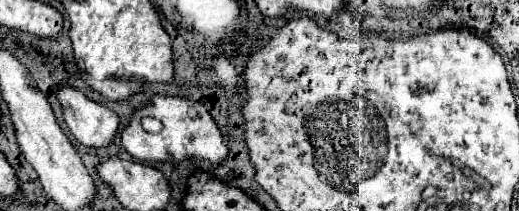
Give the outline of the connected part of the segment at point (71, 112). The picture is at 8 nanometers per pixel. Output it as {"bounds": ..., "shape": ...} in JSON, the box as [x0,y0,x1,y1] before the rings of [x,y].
{"bounds":[57,86,119,148],"shape":[[[69,86],[57,88],[57,100],[63,106],[65,122],[71,134],[87,148],[107,148],[119,128],[119,118],[113,110],[89,100],[79,90]]]}

